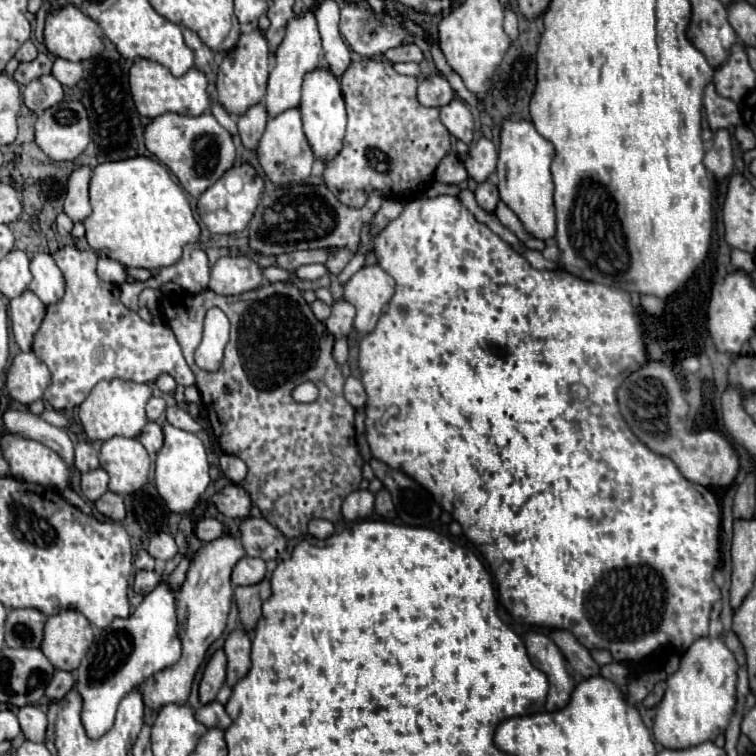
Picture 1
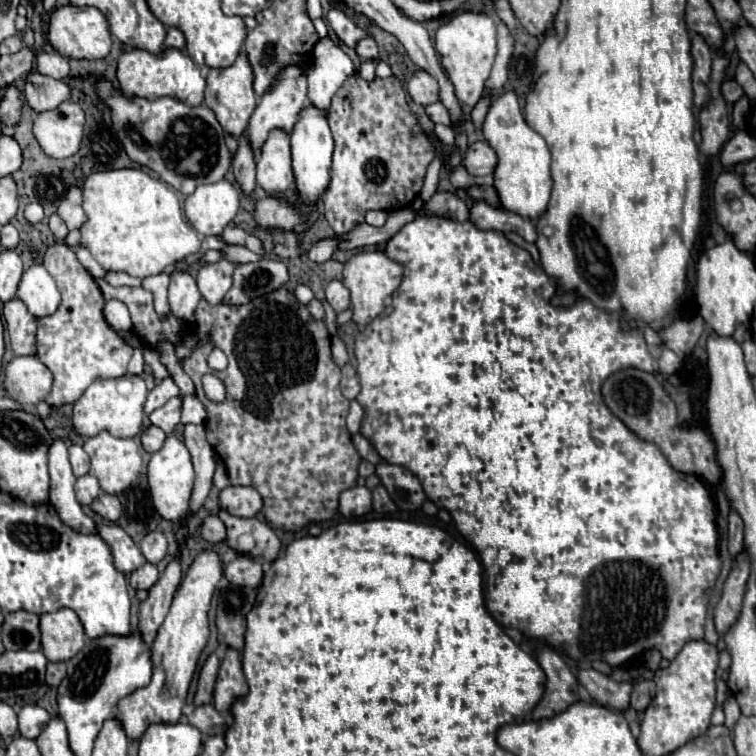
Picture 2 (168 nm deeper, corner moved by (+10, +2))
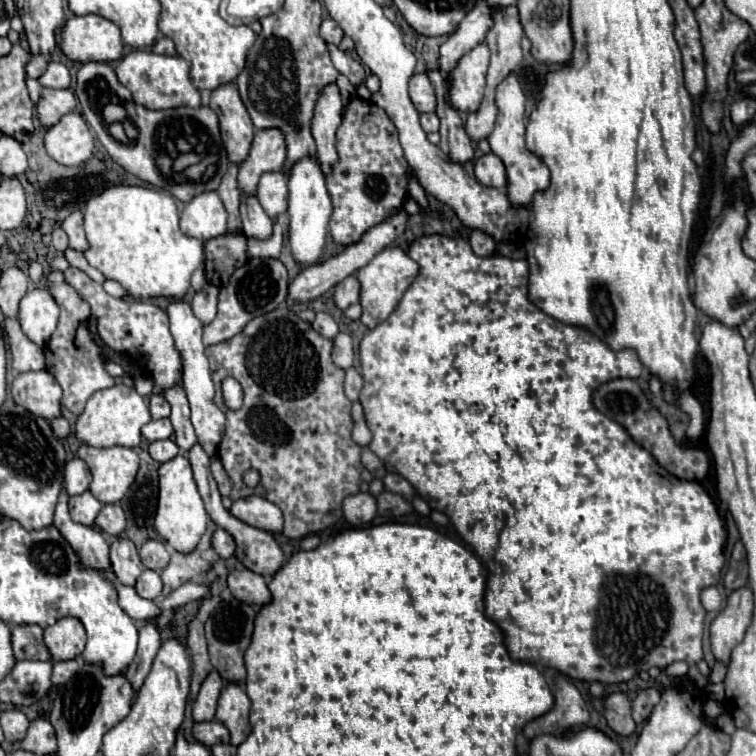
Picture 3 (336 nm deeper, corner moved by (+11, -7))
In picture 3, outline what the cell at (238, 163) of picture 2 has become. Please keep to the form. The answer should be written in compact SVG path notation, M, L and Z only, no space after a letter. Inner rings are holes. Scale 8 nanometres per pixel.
M254 196L242 198L240 218L242 218L242 230L248 238L266 240L272 234L272 220L268 218L268 214L262 210L260 202Z

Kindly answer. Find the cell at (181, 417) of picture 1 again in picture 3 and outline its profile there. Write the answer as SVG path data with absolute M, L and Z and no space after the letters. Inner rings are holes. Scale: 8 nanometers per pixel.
M162 418L162 420L150 420L148 424L142 426L142 436L148 440L148 442L156 442L156 440L166 440L172 436L172 424L168 418Z

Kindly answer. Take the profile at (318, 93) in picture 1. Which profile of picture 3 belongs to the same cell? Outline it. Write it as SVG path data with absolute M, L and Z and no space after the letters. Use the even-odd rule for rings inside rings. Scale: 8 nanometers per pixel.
M302 158L294 164L292 174L288 178L288 238L290 238L290 250L294 260L306 268L320 260L326 246L326 234L328 234L328 220L332 214L332 200L326 190L326 180L320 170L320 164L316 158Z

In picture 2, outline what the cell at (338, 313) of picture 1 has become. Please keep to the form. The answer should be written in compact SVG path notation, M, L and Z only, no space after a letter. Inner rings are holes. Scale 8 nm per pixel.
M329 281L329 285L325 287L325 297L335 313L349 309L349 291L341 281Z

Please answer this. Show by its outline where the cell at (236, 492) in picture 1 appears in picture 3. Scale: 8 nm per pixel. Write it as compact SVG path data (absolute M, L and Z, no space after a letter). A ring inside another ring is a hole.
M248 496L248 498L242 498L242 500L236 500L232 504L232 510L230 510L236 518L240 518L242 522L258 528L258 530L266 530L270 534L280 534L282 532L282 524L284 524L284 518L282 518L282 510L268 502L266 498L260 498L260 496Z

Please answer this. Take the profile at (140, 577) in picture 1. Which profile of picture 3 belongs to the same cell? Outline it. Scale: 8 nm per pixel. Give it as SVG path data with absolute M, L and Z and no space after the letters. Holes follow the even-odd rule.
M144 570L136 582L136 592L142 596L142 598L148 598L148 600L156 600L162 596L162 580L160 580L160 574L156 570Z

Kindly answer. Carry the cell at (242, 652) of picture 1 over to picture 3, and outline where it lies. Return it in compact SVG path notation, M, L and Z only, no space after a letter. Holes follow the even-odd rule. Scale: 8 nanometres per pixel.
M228 684L220 694L216 720L230 730L230 738L232 738L230 744L234 746L240 746L252 730L248 722L248 712L250 712L250 700L242 690L242 686Z

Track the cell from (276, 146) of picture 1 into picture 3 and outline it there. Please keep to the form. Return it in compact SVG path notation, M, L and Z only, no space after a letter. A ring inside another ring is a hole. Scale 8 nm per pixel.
M270 172L260 178L256 198L270 218L278 218L288 208L288 178L282 172Z

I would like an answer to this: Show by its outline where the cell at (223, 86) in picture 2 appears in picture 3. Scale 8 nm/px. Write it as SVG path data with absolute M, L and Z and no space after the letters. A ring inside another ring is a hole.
M224 84L216 88L210 96L210 108L216 110L220 118L220 132L228 160L232 164L244 162L252 144L254 126L240 100L236 84Z

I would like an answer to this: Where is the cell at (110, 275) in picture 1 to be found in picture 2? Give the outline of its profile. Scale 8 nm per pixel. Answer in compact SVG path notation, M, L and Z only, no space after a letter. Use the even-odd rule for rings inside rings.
M79 247L79 249L77 249L77 259L79 259L79 263L81 263L95 279L103 279L103 277L107 275L107 271L91 257L91 253L89 253L85 247Z

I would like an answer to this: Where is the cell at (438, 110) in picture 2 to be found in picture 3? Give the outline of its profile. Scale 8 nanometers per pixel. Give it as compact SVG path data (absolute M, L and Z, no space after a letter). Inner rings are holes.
M420 114L420 124L424 132L438 132L440 120L436 114Z

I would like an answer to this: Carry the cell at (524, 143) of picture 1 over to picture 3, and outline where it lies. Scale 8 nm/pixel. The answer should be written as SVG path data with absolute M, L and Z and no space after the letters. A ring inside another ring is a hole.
M514 72L508 74L508 78L504 78L504 82L500 82L500 86L496 88L496 106L498 106L498 118L496 118L492 134L488 136L490 148L492 148L492 152L496 156L500 156L500 160L506 166L506 174L508 174L508 198L510 198L510 202L514 206L530 206L534 192L548 188L550 172L546 170L542 160L538 156L534 156L532 152L528 152L528 148L524 146L526 96L524 96L522 86L518 82L518 76Z

